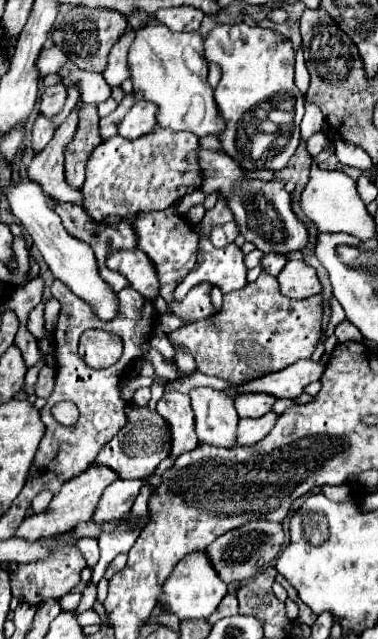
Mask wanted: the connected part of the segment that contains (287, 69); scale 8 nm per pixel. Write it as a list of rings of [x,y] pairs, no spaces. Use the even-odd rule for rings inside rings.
[[[239,23],[239,25],[217,25],[205,39],[205,57],[207,57],[207,61],[215,61],[217,65],[221,65],[221,69],[223,69],[221,81],[219,81],[219,85],[215,89],[215,101],[217,101],[219,113],[221,113],[223,121],[227,123],[223,135],[217,135],[219,141],[221,141],[223,151],[229,157],[233,157],[245,171],[261,171],[261,169],[279,171],[279,169],[283,169],[287,166],[293,153],[297,150],[297,145],[299,145],[299,123],[301,123],[301,117],[305,113],[303,95],[301,95],[301,91],[297,89],[297,85],[293,81],[295,53],[293,53],[291,41],[287,41],[281,33],[275,33],[271,29],[249,27],[245,23]],[[273,95],[289,95],[289,97],[295,99],[293,133],[291,133],[289,143],[283,149],[269,151],[261,159],[253,161],[251,155],[245,155],[245,153],[237,151],[237,145],[235,145],[237,127],[235,125],[237,125],[237,121],[241,121],[241,117],[247,111],[251,111],[253,107],[272,98]]]

